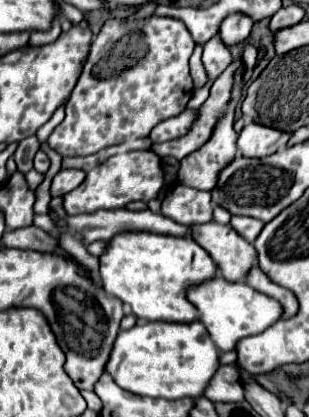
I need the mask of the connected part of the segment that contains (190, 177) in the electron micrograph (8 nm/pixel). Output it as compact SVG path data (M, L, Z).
M235 73L235 97L231 99L231 105L227 105L223 121L219 121L215 133L211 135L211 141L207 141L203 149L197 149L195 153L179 161L179 183L201 191L211 191L217 183L221 169L233 161L237 135L233 131L233 111L237 107L239 95L241 95L239 73Z

